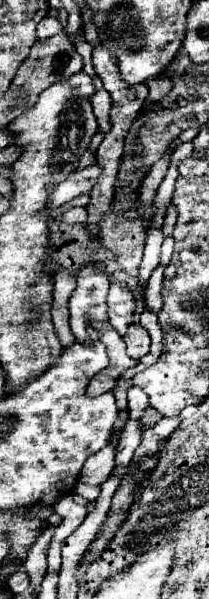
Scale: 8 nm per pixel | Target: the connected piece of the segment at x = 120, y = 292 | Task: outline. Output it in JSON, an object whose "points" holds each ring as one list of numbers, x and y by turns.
{"points":[[113,280,111,288,109,288,109,294,107,294,107,308,109,308,111,326,121,336,125,336,127,326,133,322,133,314,135,314,133,292,125,284,119,284,119,280]]}

